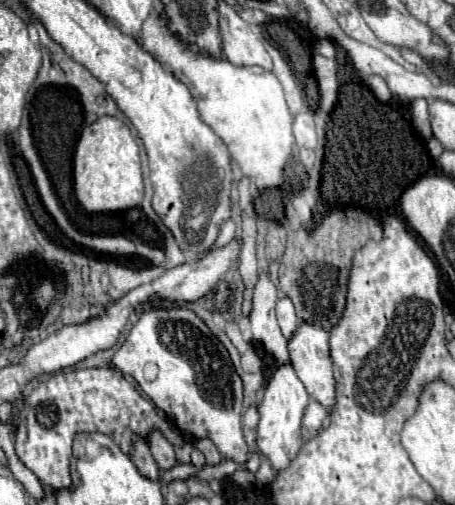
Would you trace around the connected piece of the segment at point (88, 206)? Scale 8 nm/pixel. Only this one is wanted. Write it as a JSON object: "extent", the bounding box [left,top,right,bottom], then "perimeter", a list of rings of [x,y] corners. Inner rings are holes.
{"extent":[73,116,148,212],"perimeter":[[[101,116],[95,124],[87,126],[77,144],[73,158],[73,181],[77,200],[87,212],[117,212],[141,204],[143,199],[143,172],[141,165],[148,165],[144,149],[139,152],[131,130],[113,116]]]}

